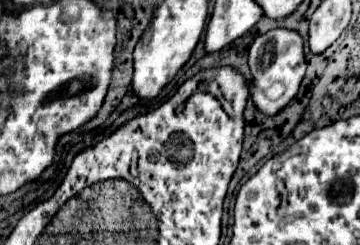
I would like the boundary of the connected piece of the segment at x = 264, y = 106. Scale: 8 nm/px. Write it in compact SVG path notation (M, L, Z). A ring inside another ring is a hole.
M274 28L266 34L258 34L250 46L248 66L252 70L252 100L264 114L276 114L298 92L306 72L304 40L298 32L288 28Z

